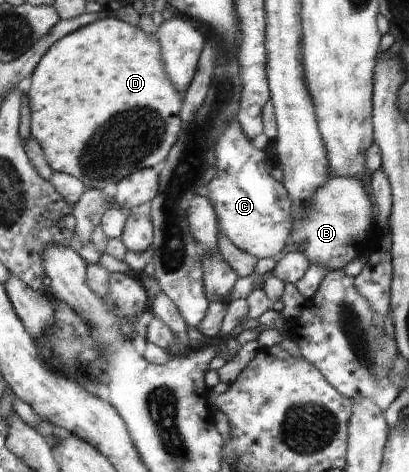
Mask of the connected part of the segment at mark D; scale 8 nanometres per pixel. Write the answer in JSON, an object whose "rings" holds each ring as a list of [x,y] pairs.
{"rings":[[[117,18],[100,19],[55,41],[47,49],[47,53],[39,59],[39,63],[35,65],[35,71],[33,71],[29,83],[30,87],[26,94],[29,109],[31,109],[30,136],[35,137],[35,141],[42,146],[43,153],[46,153],[46,161],[54,169],[54,172],[71,175],[90,189],[103,190],[107,185],[118,184],[119,181],[139,169],[159,168],[166,162],[170,150],[174,148],[174,144],[181,136],[181,118],[178,114],[182,112],[184,95],[175,89],[175,85],[167,77],[166,69],[163,69],[162,53],[157,38],[143,33],[138,26],[133,27]]]}

